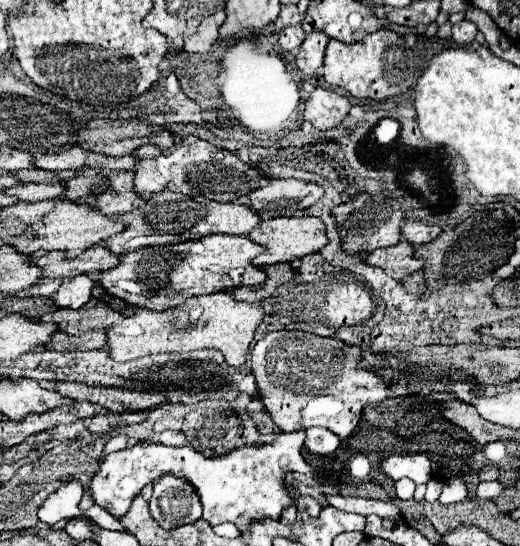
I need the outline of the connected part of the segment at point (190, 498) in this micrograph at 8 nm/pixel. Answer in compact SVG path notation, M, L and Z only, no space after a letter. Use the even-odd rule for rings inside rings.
M160 476L154 482L150 514L162 528L170 530L196 522L202 516L202 504L190 482L176 476Z

